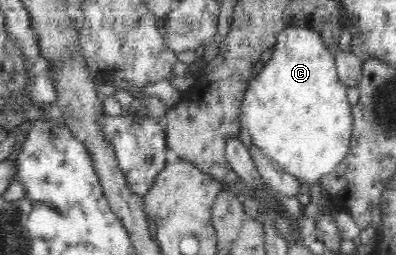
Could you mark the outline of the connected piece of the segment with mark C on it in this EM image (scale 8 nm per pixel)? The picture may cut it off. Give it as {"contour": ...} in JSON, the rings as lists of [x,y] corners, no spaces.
{"contour":[[[288,25],[276,39],[271,58],[248,83],[240,107],[240,123],[252,137],[252,143],[263,150],[285,173],[301,182],[319,181],[334,171],[347,155],[355,121],[347,90],[336,72],[334,55],[325,47],[319,32],[311,28]]]}

